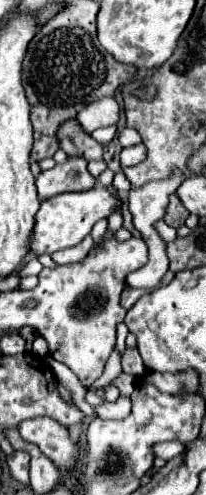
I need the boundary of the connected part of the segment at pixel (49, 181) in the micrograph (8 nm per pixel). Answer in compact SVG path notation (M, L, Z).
M67 157L65 163L43 171L35 183L39 197L49 199L65 191L87 191L95 185L95 177L87 169L87 159Z

